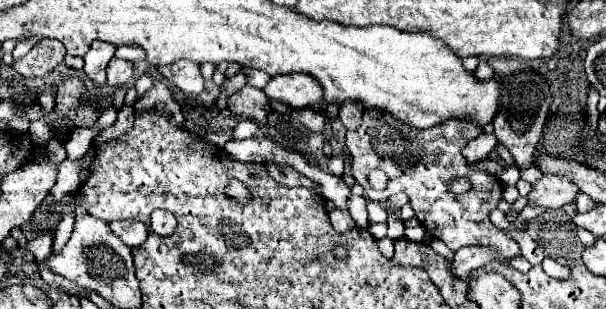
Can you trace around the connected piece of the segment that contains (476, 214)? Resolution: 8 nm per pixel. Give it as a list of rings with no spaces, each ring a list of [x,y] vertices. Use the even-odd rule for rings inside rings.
[[[369,109],[363,115],[361,127],[355,131],[347,131],[351,173],[355,181],[365,189],[365,197],[377,203],[385,201],[389,195],[395,195],[397,191],[407,193],[409,205],[413,207],[419,223],[433,237],[441,239],[451,251],[457,251],[463,245],[481,243],[485,247],[501,251],[501,257],[513,257],[519,255],[519,243],[489,221],[489,213],[503,199],[503,183],[489,171],[477,169],[461,153],[461,147],[465,147],[469,139],[475,139],[481,133],[483,129],[475,121],[463,123],[461,119],[449,119],[431,129],[417,129],[405,121],[395,119],[387,111]],[[369,167],[379,167],[389,177],[389,187],[377,195],[369,193]],[[457,177],[469,179],[471,189],[461,195],[451,193],[449,187]]]

